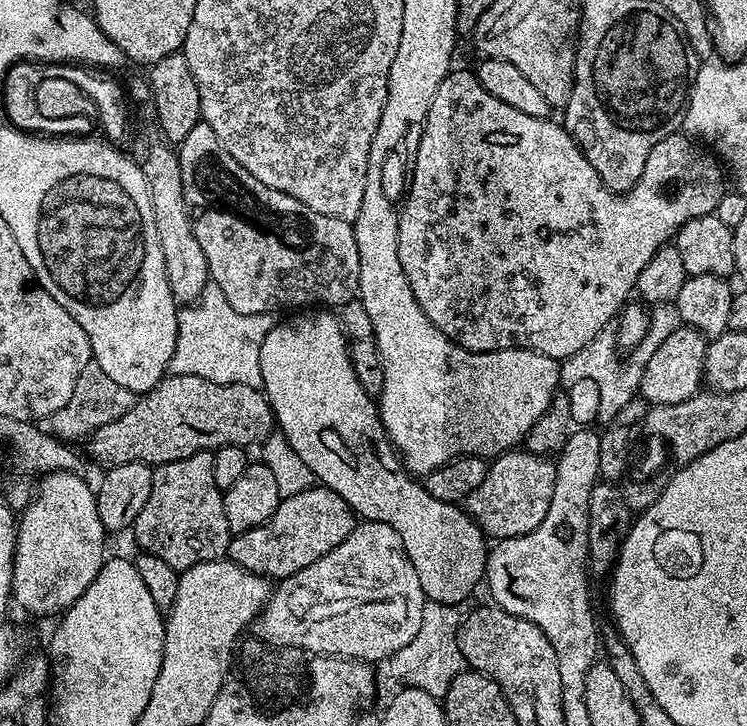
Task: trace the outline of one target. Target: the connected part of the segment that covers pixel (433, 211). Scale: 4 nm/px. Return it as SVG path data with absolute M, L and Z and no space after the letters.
M453 70L448 73L442 86L438 86L438 94L434 94L434 102L430 102L428 116L419 129L420 141L416 144L416 161L412 164L412 185L408 188L404 208L402 204L399 209L398 262L402 262L402 270L406 270L406 282L410 282L410 290L414 290L414 298L418 298L418 306L422 306L426 318L430 318L430 322L434 322L442 334L470 352L525 348L546 354L557 362L578 354L578 350L582 350L582 346L586 346L586 342L590 342L598 330L609 327L619 317L621 308L629 303L635 293L638 274L642 274L646 262L654 258L659 248L665 247L686 222L713 215L718 202L722 202L724 197L725 169L711 151L705 150L687 135L673 134L662 138L662 142L650 150L650 158L646 158L646 170L642 170L642 178L638 178L636 185L628 192L611 192L602 178L598 178L598 170L590 166L567 128L557 121L556 124L552 118L522 114L522 110L514 110L514 106L498 102L498 98L494 98L494 94L487 92L482 82L478 82L475 71Z

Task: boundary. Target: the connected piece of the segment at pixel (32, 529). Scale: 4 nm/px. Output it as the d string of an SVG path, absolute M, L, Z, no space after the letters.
M50 472L47 473L37 485L35 495L24 511L19 515L17 521L16 530L16 542L15 542L15 558L12 562L12 597L13 601L24 608L26 611L32 614L38 614L44 616L46 614L61 613L67 610L82 594L89 588L90 583L97 577L98 570L104 564L106 559L106 553L104 553L104 537L106 537L106 531L102 520L97 510L97 502L95 491L86 484L85 477L82 477L79 473L74 472Z

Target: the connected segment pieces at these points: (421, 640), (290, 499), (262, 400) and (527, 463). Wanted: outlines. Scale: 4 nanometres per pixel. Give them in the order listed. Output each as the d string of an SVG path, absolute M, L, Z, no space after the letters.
M428 600L422 610L422 626L418 626L418 634L402 650L390 657L392 672L405 688L426 690L426 694L443 698L450 690L450 681L458 678L458 674L466 671L464 655L458 646L456 635L460 633L462 619L461 609L454 604L439 604Z
M313 486L310 490L302 490L302 494L283 497L278 510L274 510L274 514L269 520L262 522L262 526L254 526L254 530L235 533L228 543L227 559L254 574L279 582L285 580L290 574L298 574L298 570L306 570L310 562L318 562L318 558L322 558L334 546L341 544L357 523L358 517L352 511L352 507L342 498L338 498L334 490Z
M168 374L143 393L126 414L93 431L86 443L89 454L103 466L128 462L159 466L231 444L259 445L273 430L272 407L261 389Z
M527 450L501 452L488 465L482 486L466 501L466 511L485 537L493 541L530 534L546 518L550 498L554 498L555 463L549 457L536 456Z

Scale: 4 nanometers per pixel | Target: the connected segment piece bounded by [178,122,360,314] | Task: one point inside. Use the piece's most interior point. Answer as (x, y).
(264, 250)

